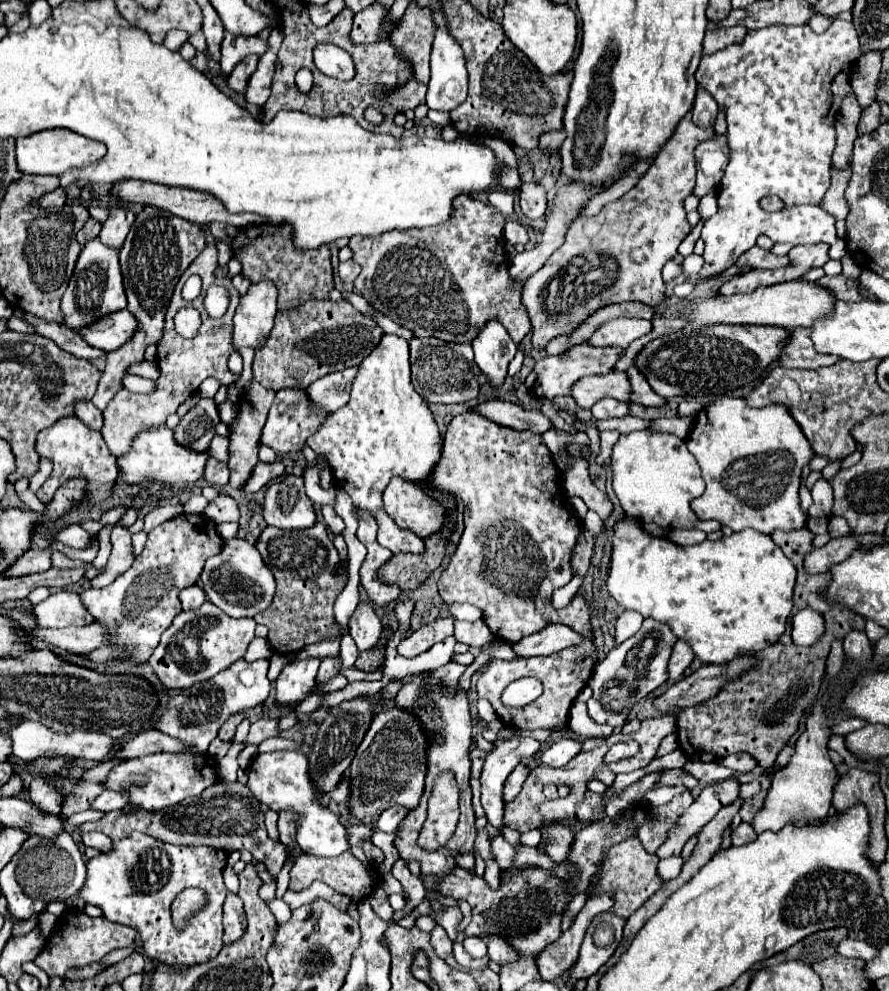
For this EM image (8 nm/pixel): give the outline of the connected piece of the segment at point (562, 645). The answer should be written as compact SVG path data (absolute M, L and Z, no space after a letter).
M550 625L526 639L520 639L512 645L516 657L538 657L538 655L552 655L560 649L566 649L574 643L578 643L582 637L570 627L564 625Z

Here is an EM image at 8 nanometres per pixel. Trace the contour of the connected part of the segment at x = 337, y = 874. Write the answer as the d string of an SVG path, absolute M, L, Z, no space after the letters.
M346 851L346 855L334 857L334 859L320 859L320 857L312 857L312 855L300 855L296 859L296 863L290 869L290 891L302 891L306 887L310 887L312 881L324 881L328 887L332 887L338 893L344 893L348 897L364 897L364 893L370 893L376 885L378 885L378 875L374 869L364 869L362 863L350 853Z

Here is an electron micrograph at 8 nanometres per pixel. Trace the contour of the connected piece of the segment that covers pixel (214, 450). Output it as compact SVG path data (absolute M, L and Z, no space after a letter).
M216 435L216 437L210 441L210 447L208 447L208 451L212 453L212 457L216 457L218 461L222 461L222 463L227 464L229 459L228 445L228 438Z

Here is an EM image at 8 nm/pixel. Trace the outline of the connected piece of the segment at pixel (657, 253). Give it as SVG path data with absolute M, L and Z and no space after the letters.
M692 108L678 123L676 133L672 139L662 147L662 153L654 159L652 167L646 175L640 177L638 185L630 189L622 199L608 203L596 217L580 215L568 227L566 241L558 247L550 259L524 283L522 289L522 303L528 309L532 321L532 345L536 349L546 347L546 343L558 335L566 335L604 305L610 303L624 303L624 301L640 301L644 305L656 307L664 301L664 281L662 281L662 267L668 259L676 255L678 245L688 237L692 231L690 223L686 221L684 199L694 189L694 147L702 143L706 137L712 137L714 129L700 129L692 123Z

